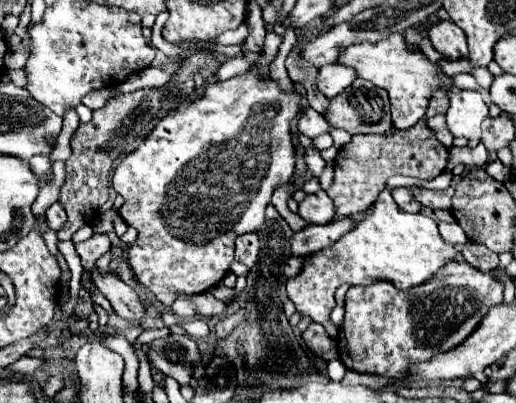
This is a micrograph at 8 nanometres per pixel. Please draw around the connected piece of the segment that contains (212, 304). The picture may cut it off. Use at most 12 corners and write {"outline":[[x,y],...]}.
{"outline":[[211,292],[195,294],[199,316],[217,316],[227,310],[221,300]]}

